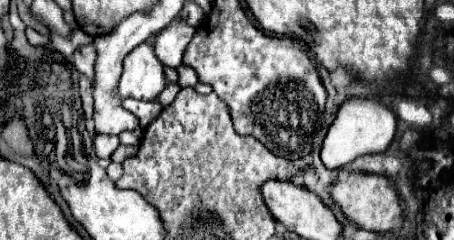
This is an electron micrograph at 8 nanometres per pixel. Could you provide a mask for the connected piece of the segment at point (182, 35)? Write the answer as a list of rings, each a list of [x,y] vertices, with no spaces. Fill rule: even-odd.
[[[174,20],[170,26],[166,26],[160,34],[156,34],[156,40],[154,40],[154,50],[158,60],[164,66],[178,68],[182,64],[184,50],[192,40],[194,32],[196,28],[188,26],[184,20]]]

